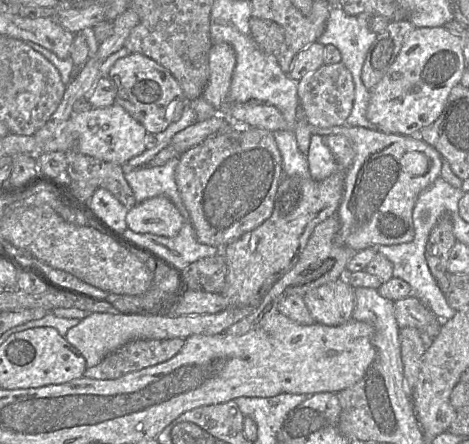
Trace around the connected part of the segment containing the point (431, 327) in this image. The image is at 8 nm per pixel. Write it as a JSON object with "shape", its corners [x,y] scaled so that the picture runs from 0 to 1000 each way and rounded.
{"shape":[[[885,664],[842,678],[840,709],[853,741],[885,739],[906,757],[910,768],[925,764],[934,752],[938,721]]]}

